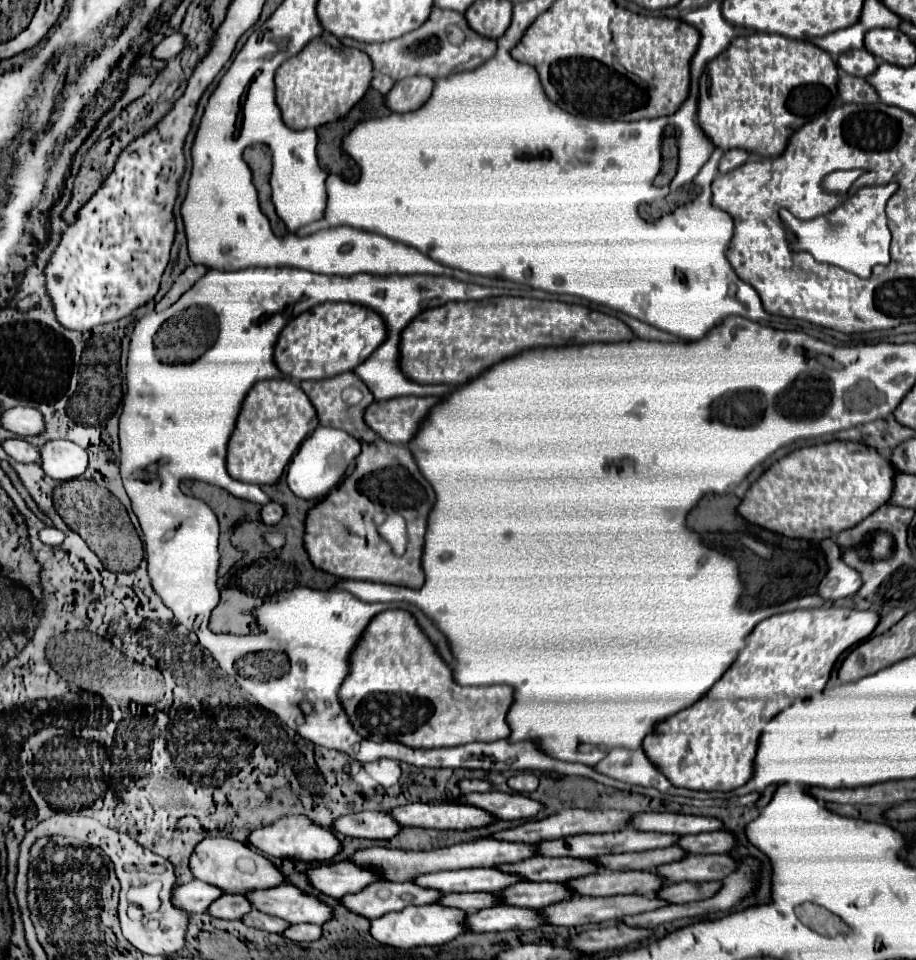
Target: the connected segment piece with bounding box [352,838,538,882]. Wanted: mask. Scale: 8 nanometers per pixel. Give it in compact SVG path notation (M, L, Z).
M482 838L476 842L462 842L450 848L430 850L430 852L404 852L404 850L392 850L392 848L366 848L352 856L354 862L362 862L366 866L372 866L374 870L382 872L382 876L390 882L406 882L414 880L414 876L426 874L426 872L438 872L438 870L458 870L458 868L478 868L478 866L498 866L498 864L516 864L522 860L528 860L538 854L536 844L528 842L506 842L506 840L494 840L494 838Z

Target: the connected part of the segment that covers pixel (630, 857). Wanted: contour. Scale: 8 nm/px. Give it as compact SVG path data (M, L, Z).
M674 844L668 848L660 848L660 850L646 850L646 852L636 852L636 854L612 854L612 856L596 858L596 860L602 860L602 864L606 864L606 870L646 870L646 872L652 872L658 866L678 862L684 856L688 856L684 852L684 848Z

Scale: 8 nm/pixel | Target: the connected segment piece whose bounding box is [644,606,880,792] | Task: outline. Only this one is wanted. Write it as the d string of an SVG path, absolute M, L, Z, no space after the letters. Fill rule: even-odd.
M808 608L792 610L784 614L770 616L762 620L746 640L744 650L730 666L730 670L712 686L712 690L694 702L690 708L670 716L666 722L656 726L656 730L646 736L644 750L674 780L674 786L690 790L720 790L728 792L744 786L754 776L754 758L758 750L758 740L764 730L764 722L790 708L796 700L812 696L812 692L822 692L830 680L832 668L838 658L854 644L866 640L878 626L880 616L874 610L854 610L854 608Z

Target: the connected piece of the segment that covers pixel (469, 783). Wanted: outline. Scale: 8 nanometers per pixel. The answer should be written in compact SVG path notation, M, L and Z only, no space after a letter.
M462 780L460 782L460 790L464 794L470 794L470 792L490 792L492 786L484 780Z

